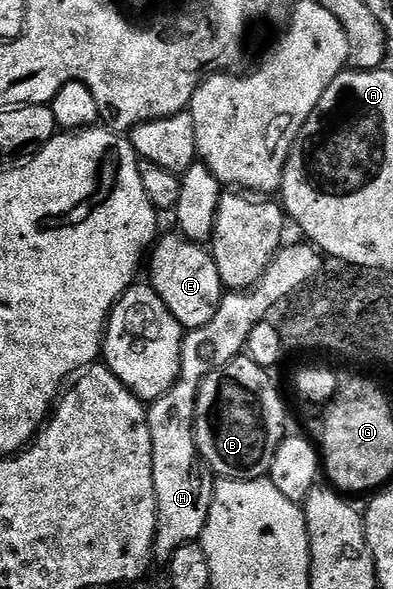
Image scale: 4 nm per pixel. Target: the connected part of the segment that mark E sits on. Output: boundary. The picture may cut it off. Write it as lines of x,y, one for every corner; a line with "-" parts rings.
179,233
172,234
162,234
156,240
147,263
147,271
149,267
147,279
155,289
155,293
163,297
163,305
171,309
171,313
182,327
186,329
202,327
215,317
221,304
223,288
219,269
215,269
212,254
202,244
192,243

